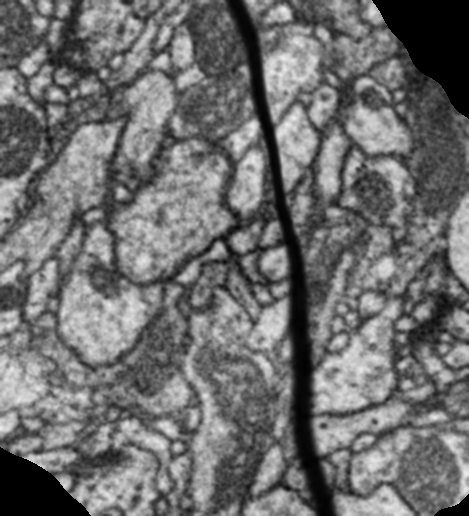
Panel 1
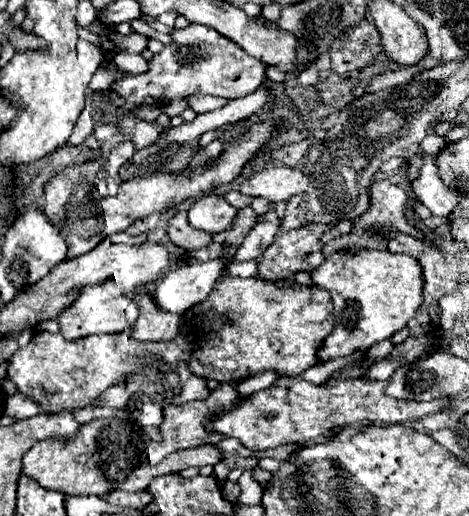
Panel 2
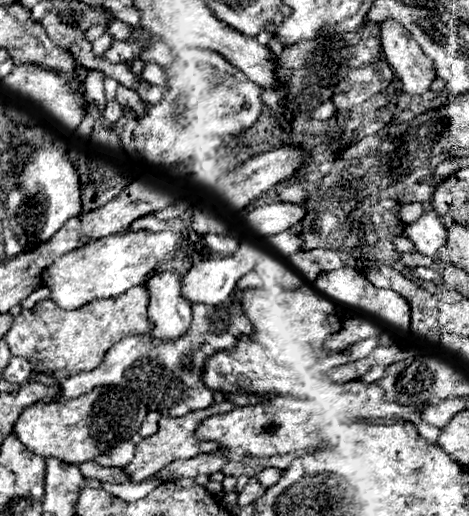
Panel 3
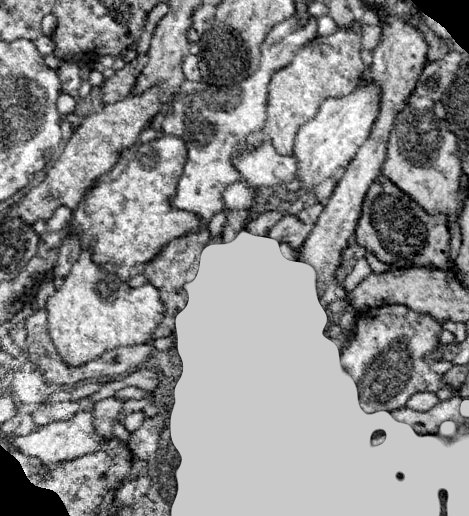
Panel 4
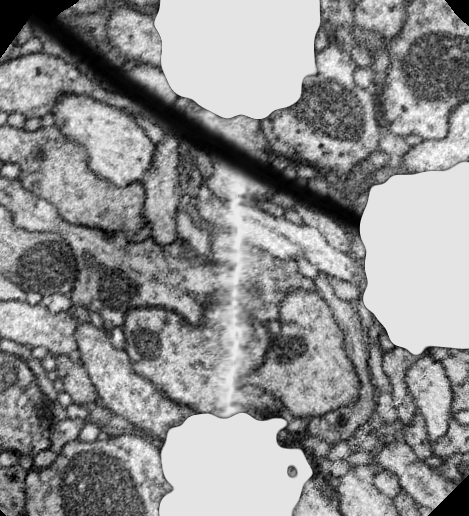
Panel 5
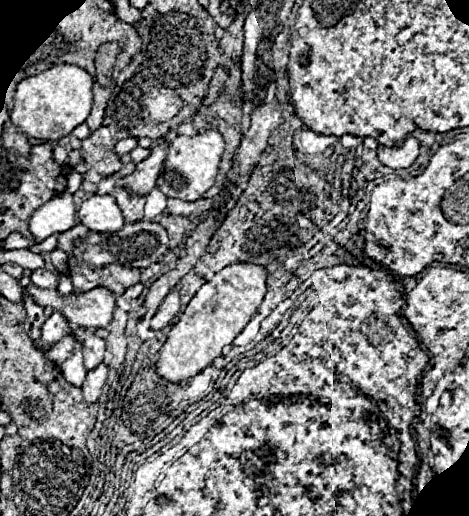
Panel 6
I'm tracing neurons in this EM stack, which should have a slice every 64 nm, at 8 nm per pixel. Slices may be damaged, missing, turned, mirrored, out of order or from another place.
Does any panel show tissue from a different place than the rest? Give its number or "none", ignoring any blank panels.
6

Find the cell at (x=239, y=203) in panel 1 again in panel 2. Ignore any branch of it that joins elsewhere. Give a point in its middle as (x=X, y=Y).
(x=190, y=286)

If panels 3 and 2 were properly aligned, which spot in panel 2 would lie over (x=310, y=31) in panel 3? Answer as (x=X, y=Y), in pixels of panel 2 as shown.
(x=298, y=1)

